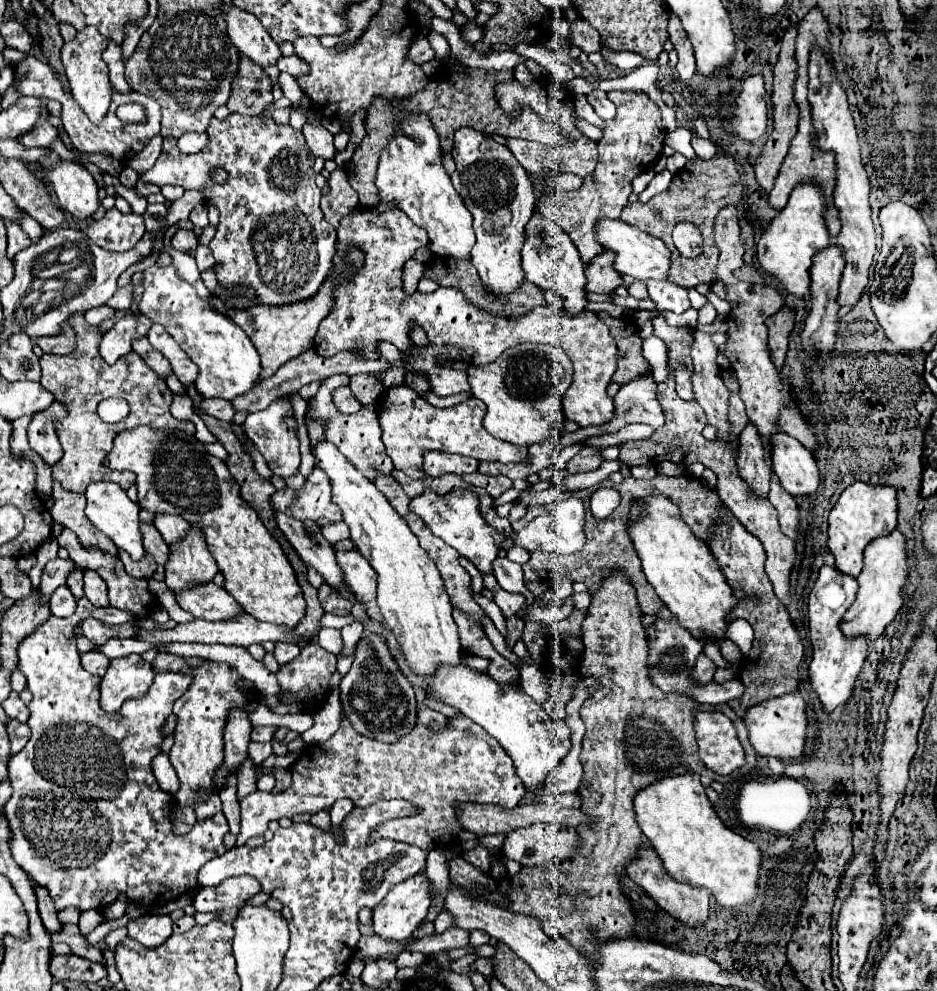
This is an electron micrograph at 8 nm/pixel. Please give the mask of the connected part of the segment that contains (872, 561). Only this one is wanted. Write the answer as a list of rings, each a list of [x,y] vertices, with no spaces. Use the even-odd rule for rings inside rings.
[[[893,530],[887,536],[881,536],[877,540],[873,540],[867,548],[865,548],[865,564],[861,574],[857,576],[859,582],[859,592],[857,592],[857,600],[853,602],[853,606],[847,610],[843,622],[841,622],[841,630],[845,636],[853,638],[853,636],[867,636],[869,642],[877,640],[883,630],[887,628],[887,624],[897,616],[899,608],[903,606],[903,586],[907,584],[909,578],[909,556],[907,556],[907,538],[899,532]]]

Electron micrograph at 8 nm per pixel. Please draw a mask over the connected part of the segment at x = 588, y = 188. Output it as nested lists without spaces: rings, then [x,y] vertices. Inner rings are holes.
[[[609,92],[609,100],[617,106],[617,116],[613,120],[605,120],[603,138],[597,142],[599,148],[599,164],[595,172],[583,180],[583,186],[575,192],[555,192],[555,194],[543,194],[537,200],[537,212],[543,214],[543,218],[559,224],[569,238],[573,240],[575,248],[581,254],[581,260],[587,264],[593,256],[603,252],[603,246],[597,242],[597,222],[605,218],[619,220],[623,206],[629,200],[629,194],[633,192],[631,180],[645,172],[663,150],[665,130],[661,126],[661,114],[659,108],[643,94],[631,94],[631,92]]]

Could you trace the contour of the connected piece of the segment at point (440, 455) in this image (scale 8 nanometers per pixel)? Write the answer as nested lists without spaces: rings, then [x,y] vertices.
[[[427,450],[423,454],[425,460],[425,474],[427,476],[441,476],[447,472],[457,472],[457,474],[467,474],[477,470],[477,460],[461,454],[449,454],[449,452],[437,452],[437,450]]]

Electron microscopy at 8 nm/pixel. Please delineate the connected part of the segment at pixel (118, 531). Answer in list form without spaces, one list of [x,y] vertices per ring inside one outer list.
[[[93,482],[87,486],[87,518],[97,530],[111,538],[117,548],[129,552],[133,560],[141,560],[145,556],[145,548],[141,542],[139,512],[141,508],[135,502],[131,502],[125,490],[119,488],[115,482]]]

